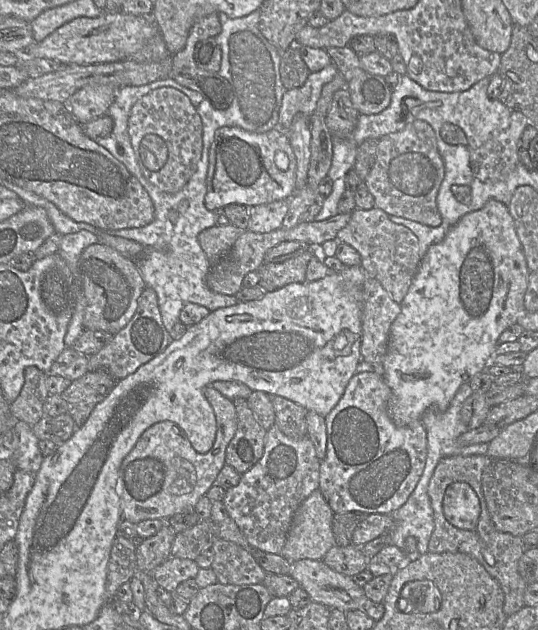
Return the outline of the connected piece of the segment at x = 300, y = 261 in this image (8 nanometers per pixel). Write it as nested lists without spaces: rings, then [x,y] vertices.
[[[308,250],[280,263],[264,262],[257,270],[259,275],[258,286],[266,293],[291,283],[306,281],[307,265],[312,257],[313,250]]]

